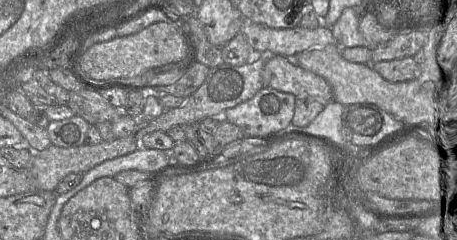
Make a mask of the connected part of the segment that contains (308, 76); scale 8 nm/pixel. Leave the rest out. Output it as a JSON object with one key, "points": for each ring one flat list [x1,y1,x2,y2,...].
{"points":[[267,55,262,79,263,87,291,93,296,98,312,98,324,106,333,100,332,88,323,77,282,55]]}

